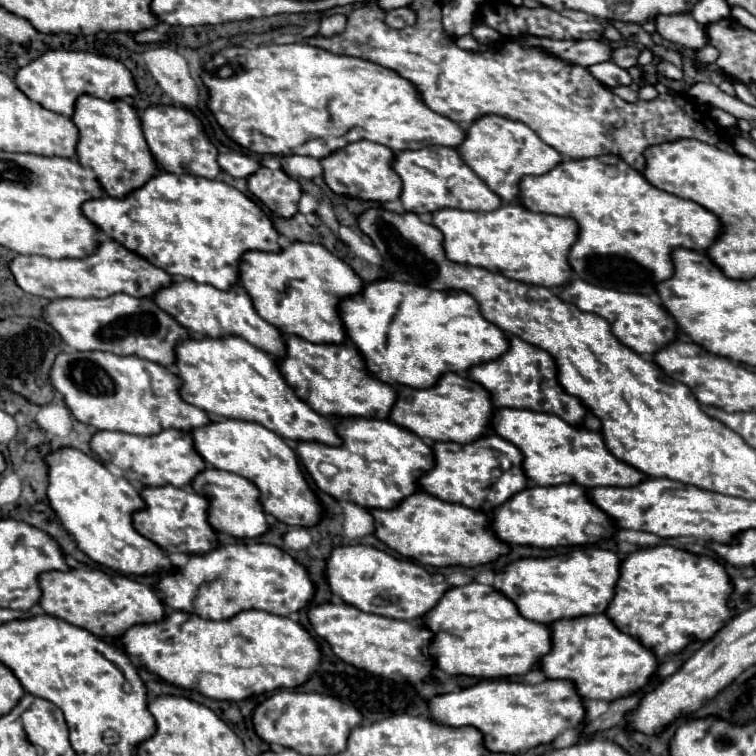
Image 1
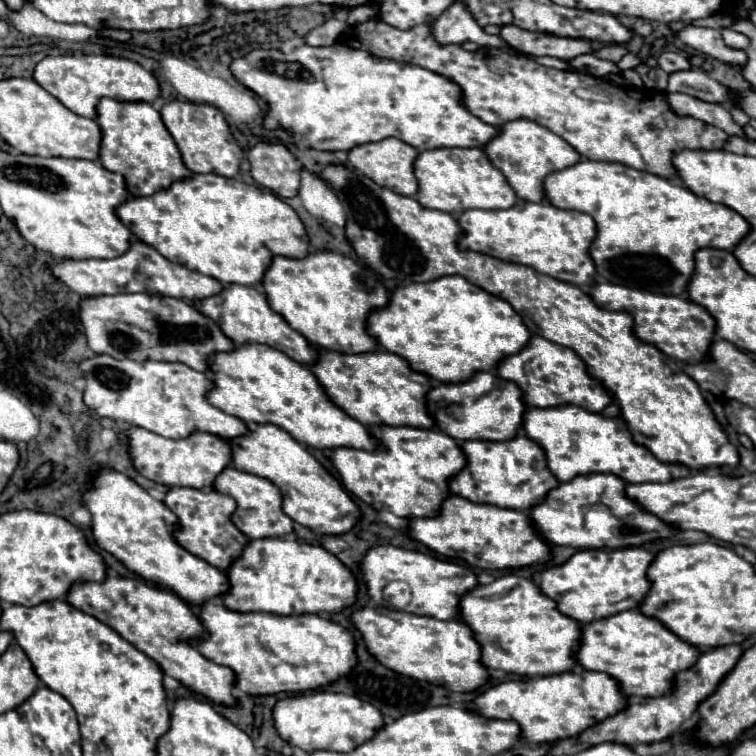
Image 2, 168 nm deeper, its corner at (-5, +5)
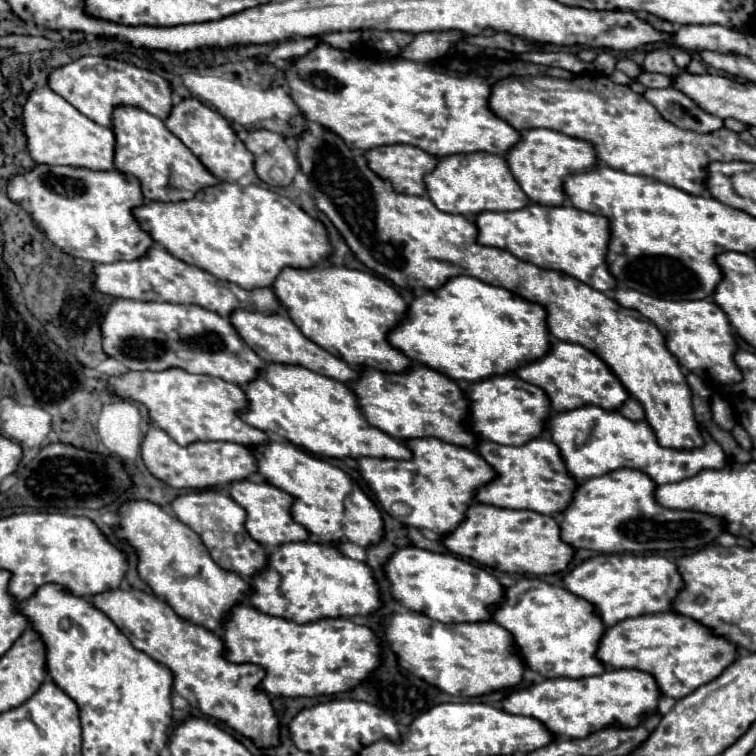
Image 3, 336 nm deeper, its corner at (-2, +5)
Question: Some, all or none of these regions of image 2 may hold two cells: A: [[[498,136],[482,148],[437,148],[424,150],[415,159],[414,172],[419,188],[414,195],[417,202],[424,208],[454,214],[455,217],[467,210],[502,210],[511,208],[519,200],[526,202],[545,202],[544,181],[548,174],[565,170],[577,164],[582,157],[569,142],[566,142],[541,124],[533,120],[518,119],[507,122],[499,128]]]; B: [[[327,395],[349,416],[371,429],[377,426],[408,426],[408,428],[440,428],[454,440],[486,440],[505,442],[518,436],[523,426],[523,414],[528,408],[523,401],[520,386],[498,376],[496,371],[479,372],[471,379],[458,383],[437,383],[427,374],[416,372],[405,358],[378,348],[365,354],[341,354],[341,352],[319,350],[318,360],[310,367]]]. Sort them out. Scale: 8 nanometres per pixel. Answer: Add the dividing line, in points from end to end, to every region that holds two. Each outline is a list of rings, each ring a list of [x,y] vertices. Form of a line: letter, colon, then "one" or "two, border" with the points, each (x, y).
A: two, border (484, 149), (488, 159), (503, 174), (519, 199)
B: two, border (435, 386), (428, 393), (428, 408), (436, 426)

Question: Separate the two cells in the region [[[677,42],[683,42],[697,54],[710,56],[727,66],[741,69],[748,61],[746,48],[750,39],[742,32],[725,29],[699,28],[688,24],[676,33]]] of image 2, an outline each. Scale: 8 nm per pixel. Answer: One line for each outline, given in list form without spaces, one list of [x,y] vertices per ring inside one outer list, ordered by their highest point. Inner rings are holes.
[[[688,24],[676,33],[677,42],[683,42],[697,54],[710,56],[727,66],[741,69],[748,61],[746,49],[735,49],[723,41],[721,29],[699,28]]]
[[[732,27],[721,29],[721,35],[723,41],[731,48],[746,49],[750,45],[750,39],[748,39],[748,36],[742,34],[742,32],[732,30]]]

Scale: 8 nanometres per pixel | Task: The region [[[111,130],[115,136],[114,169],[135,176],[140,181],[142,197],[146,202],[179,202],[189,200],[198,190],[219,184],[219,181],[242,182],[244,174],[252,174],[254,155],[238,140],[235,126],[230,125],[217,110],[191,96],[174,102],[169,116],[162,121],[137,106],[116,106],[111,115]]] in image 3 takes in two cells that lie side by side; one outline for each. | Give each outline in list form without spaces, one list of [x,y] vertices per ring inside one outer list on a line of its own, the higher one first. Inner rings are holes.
[[[191,96],[174,102],[164,125],[200,160],[204,168],[211,172],[218,181],[242,182],[244,174],[252,174],[254,155],[238,140],[235,126],[230,125],[217,110],[203,104]]]
[[[116,106],[111,115],[111,130],[115,136],[114,169],[140,181],[144,201],[189,200],[198,190],[219,184],[200,160],[166,128],[164,122],[146,110],[137,106]]]

